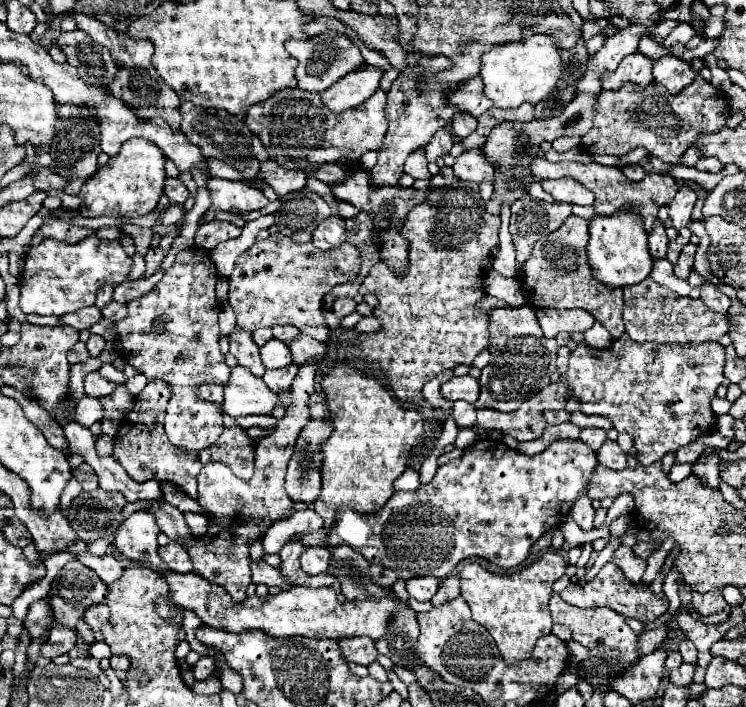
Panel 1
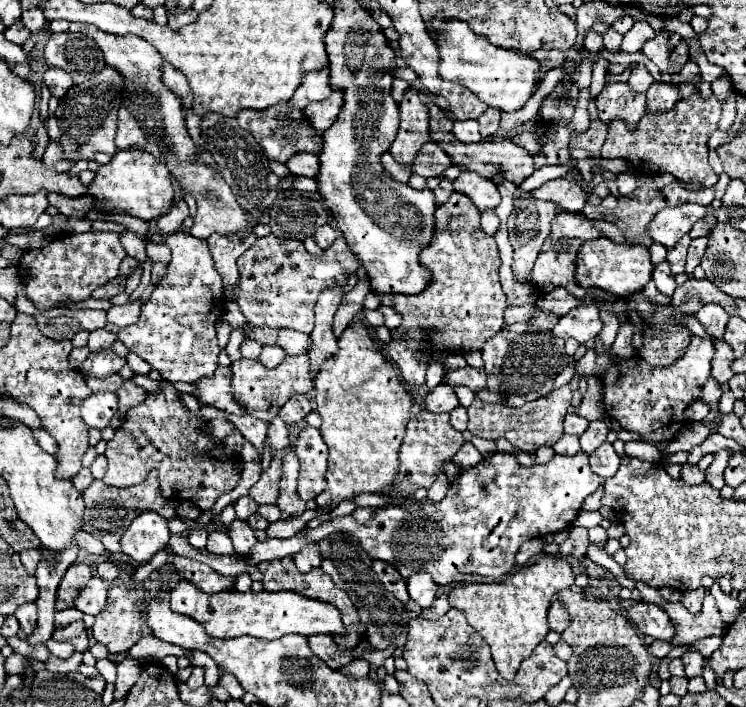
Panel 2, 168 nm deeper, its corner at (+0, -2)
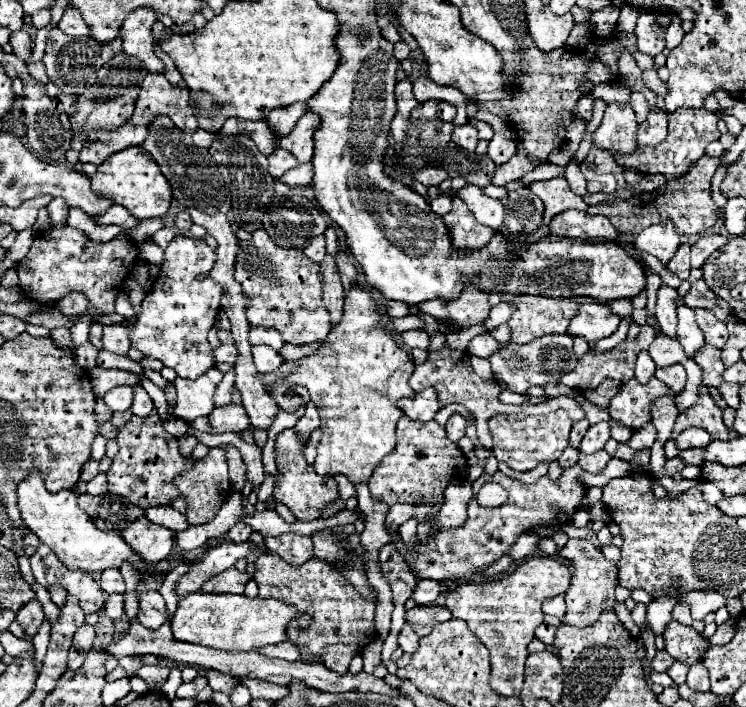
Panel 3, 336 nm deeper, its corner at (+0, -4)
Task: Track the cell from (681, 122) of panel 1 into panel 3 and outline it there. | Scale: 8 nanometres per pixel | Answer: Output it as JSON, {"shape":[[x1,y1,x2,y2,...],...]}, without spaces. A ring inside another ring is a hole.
{"shape":[[678,108,678,112,672,112,668,116,668,138,662,144,658,144,658,148,638,148,632,154,616,156,616,162,622,168,636,168,638,172,644,172,644,174,662,174,666,176,666,180,678,178,686,174,688,168,700,156,704,156,704,150,712,140,720,138,716,122,718,122,718,116,704,108,698,108,698,110]]}

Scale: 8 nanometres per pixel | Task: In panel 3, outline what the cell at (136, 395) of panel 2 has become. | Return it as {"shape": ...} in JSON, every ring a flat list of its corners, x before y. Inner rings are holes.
{"shape":[[134,386,134,404,132,404,132,412,136,414,136,416,148,416,148,414,152,414,152,410,154,410,154,404,152,404,152,400,150,400,150,396,146,394,146,390,144,388,140,388,140,386]]}

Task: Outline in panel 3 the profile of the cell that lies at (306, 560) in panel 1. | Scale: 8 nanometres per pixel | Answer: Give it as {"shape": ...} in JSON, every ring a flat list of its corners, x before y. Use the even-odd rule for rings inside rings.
{"shape":[[280,534,274,538,266,538,266,548,270,552,276,552,290,564,304,564,314,556,312,538,300,534]]}

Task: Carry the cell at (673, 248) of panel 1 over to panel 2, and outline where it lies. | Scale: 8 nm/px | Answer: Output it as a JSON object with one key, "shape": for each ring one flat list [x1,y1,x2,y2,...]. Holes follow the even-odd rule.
{"shape":[[686,234,680,242,676,242,676,246,672,246,668,250,668,256,666,260,670,262,670,268,672,268,672,274,682,274,684,272,684,264,686,264,686,250,690,246,690,236]]}

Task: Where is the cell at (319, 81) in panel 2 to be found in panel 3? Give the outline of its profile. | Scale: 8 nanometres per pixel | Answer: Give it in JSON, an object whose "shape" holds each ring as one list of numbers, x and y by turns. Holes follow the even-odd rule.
{"shape":[[296,102,288,108,276,108,272,110,264,120,268,120,268,124,272,124,272,130,276,132,276,136,288,136,288,132,292,132,292,128,296,126,298,118,306,112,306,104,304,102]]}

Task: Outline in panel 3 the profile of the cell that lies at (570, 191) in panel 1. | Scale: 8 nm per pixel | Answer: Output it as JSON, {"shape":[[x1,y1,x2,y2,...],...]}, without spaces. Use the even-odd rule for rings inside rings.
{"shape":[[552,178,552,180,542,180,542,182,534,182,530,184,530,190,544,202,544,224,550,224,550,220,568,210,568,208,576,208,576,210,588,210,588,204,576,196,570,188,566,178]]}

